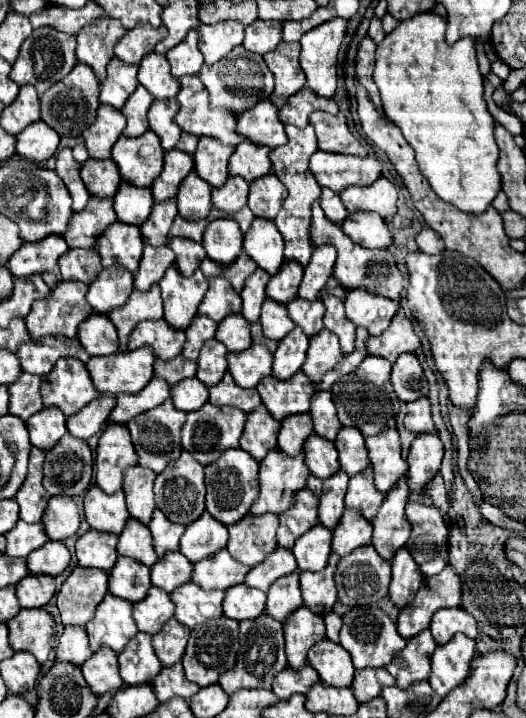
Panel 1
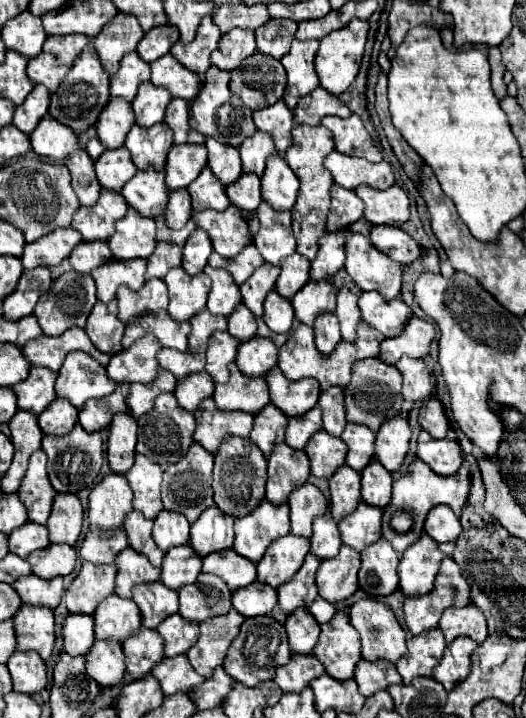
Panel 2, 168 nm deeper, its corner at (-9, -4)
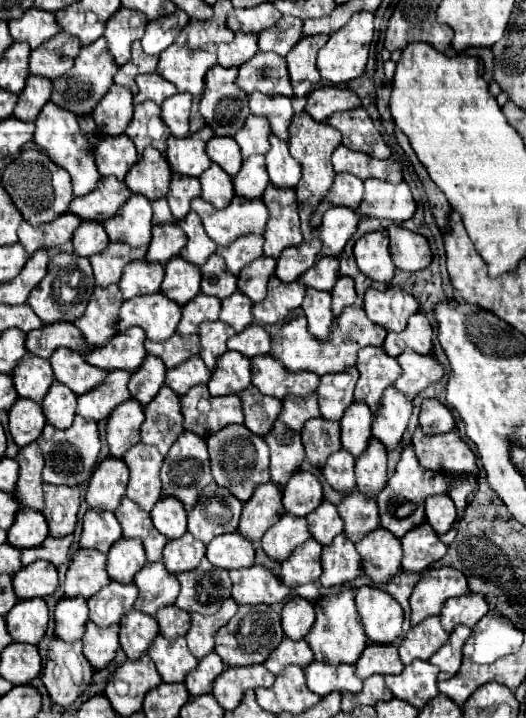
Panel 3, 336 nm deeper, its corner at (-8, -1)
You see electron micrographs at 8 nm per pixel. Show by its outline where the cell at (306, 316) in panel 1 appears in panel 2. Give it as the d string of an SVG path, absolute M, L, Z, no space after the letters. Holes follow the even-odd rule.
M331 279L307 281L307 285L303 285L303 289L299 289L291 299L295 317L305 325L313 325L319 313L335 311L335 295L337 287Z

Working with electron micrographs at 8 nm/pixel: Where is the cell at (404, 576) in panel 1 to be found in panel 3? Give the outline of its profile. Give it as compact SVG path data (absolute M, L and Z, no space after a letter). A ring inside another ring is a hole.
M416 526L402 538L404 572L424 572L428 566L438 562L446 554L446 544L438 538L438 534L428 526Z

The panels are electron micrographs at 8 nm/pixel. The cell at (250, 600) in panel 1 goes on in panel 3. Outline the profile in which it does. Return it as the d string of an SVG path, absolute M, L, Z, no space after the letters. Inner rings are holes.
M250 566L242 570L230 570L232 580L232 598L236 604L276 604L290 596L288 588L278 582L278 576L274 576L264 566Z

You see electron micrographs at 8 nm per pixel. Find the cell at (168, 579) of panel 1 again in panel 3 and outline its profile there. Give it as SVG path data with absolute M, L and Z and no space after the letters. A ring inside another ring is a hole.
M190 532L178 540L168 540L164 546L164 566L170 574L194 570L206 554L206 546L198 542Z

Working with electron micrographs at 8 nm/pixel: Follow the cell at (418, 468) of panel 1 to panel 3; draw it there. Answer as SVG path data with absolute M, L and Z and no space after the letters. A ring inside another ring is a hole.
M416 428L412 436L412 446L420 464L428 470L452 472L452 474L458 472L478 474L476 456L454 430L446 434L426 436L420 428Z

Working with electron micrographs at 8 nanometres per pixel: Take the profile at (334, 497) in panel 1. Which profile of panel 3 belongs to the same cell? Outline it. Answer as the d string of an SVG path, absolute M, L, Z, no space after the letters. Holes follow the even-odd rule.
M346 450L334 452L326 466L322 468L322 474L326 482L336 490L336 492L352 492L356 486L356 476L354 476L354 458Z

